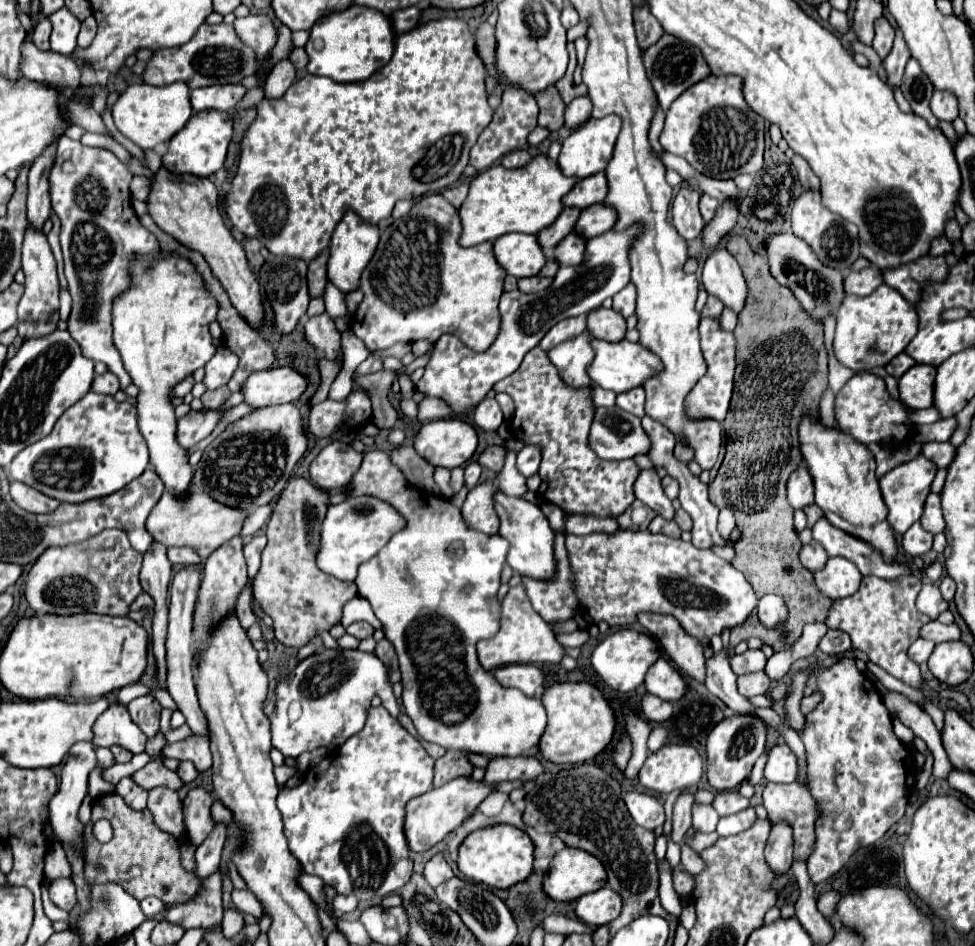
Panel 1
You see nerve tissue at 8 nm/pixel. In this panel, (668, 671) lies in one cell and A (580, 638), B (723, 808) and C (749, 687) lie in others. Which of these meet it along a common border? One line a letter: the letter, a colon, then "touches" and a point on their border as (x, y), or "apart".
A: apart
B: apart
C: apart

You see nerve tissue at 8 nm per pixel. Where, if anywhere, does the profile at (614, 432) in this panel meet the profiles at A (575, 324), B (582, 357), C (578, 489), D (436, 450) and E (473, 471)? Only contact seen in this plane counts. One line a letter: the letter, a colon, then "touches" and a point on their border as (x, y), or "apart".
A: apart
B: apart
C: touches (594, 451)
D: apart
E: apart

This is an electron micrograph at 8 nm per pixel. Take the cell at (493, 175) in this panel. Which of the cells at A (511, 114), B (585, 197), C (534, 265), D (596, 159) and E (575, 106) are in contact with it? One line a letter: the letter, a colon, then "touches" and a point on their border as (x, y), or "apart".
A: touches (488, 167)
B: touches (567, 193)
C: touches (515, 232)
D: touches (564, 173)
E: apart

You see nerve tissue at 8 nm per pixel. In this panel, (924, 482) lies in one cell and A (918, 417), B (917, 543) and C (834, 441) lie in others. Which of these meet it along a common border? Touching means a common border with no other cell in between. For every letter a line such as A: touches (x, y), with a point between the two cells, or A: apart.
A: apart
B: touches (908, 527)
C: touches (887, 510)

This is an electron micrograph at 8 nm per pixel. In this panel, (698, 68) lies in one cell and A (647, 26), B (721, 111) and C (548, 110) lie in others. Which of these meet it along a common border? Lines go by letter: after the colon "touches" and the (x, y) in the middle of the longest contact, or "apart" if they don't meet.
A: touches (653, 43)
B: touches (686, 89)
C: apart

